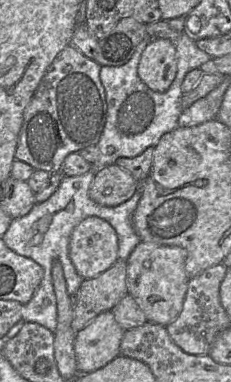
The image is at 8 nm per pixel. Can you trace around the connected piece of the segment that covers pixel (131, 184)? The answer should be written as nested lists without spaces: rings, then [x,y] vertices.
[[[111,164],[95,174],[89,197],[99,205],[115,207],[129,200],[140,185],[129,172]]]

